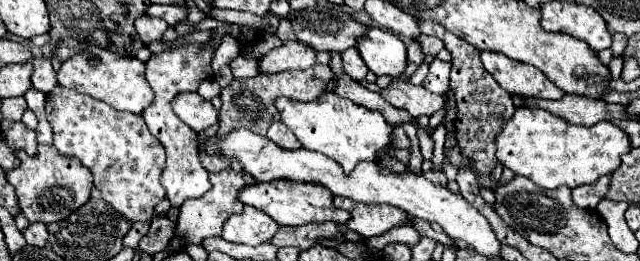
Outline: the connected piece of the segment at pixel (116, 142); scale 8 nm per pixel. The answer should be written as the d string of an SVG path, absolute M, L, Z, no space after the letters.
M59 84L47 94L45 109L50 112L50 118L47 115L46 118L50 119L48 122L54 131L54 147L66 157L76 157L92 173L94 187L100 189L104 201L128 221L150 221L154 217L154 205L164 199L164 187L160 185L160 175L164 169L164 147L148 131L142 115L116 111L102 101L72 89L64 89Z

